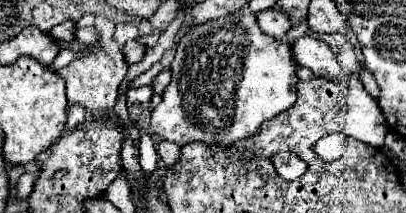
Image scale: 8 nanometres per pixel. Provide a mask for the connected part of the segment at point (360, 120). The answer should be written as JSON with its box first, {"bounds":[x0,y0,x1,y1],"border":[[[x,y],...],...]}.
{"bounds":[344,74,388,148],"border":[[[350,74],[350,90],[346,96],[346,124],[344,134],[380,148],[384,144],[384,136],[388,132],[386,120],[378,104],[372,100],[372,96],[364,90],[362,82]]]}

